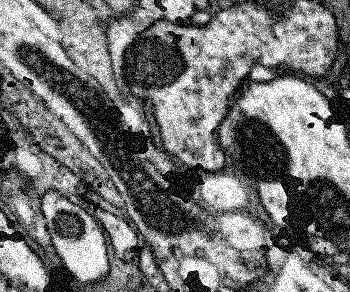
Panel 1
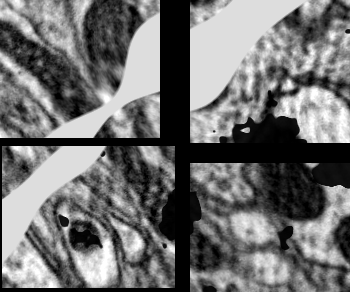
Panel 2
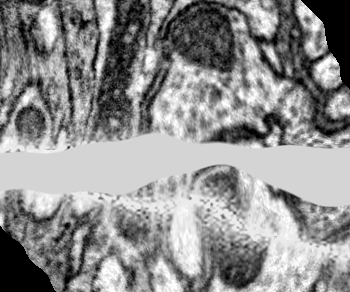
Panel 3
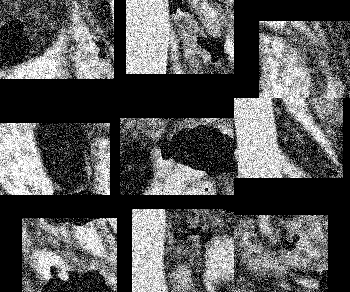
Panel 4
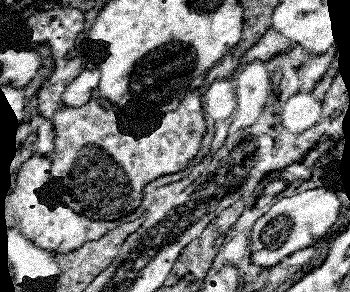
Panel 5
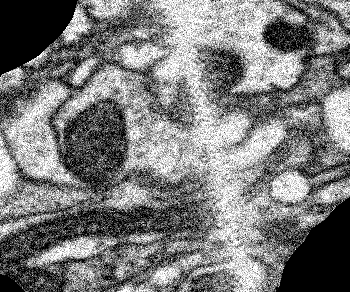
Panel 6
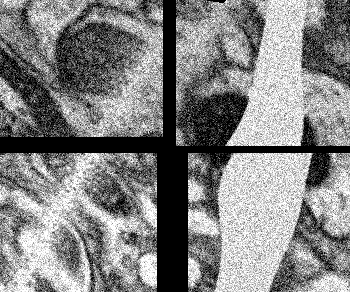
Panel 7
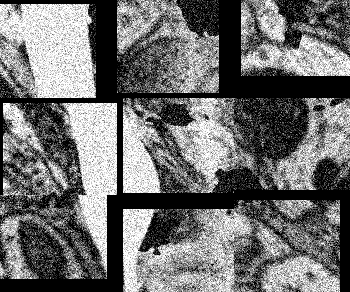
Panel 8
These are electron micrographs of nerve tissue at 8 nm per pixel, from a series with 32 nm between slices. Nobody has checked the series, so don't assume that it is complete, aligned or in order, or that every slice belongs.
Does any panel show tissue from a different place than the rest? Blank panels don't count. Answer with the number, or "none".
none

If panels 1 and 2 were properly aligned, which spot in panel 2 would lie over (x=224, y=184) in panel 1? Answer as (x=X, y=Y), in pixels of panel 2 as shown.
(x=254, y=218)

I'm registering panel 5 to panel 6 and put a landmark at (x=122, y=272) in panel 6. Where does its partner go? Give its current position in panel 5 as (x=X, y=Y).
(x=199, y=272)

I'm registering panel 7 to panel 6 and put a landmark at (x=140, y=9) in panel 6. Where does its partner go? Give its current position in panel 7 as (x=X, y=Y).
(x=314, y=35)

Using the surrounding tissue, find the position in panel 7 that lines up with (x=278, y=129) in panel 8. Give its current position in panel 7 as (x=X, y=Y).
(x=225, y=133)

